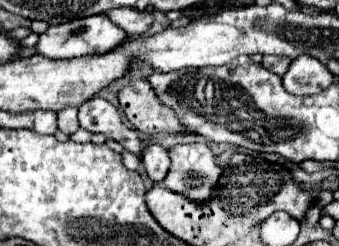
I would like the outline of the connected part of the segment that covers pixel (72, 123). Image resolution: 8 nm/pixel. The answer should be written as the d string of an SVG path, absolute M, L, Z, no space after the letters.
M65 108L59 112L59 130L71 136L73 132L79 130L79 118L77 118L77 108Z

